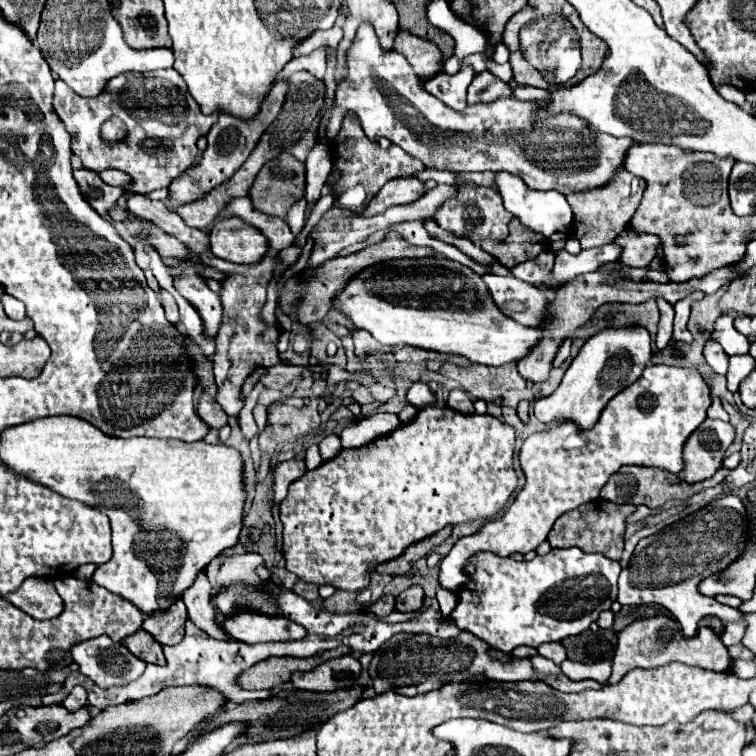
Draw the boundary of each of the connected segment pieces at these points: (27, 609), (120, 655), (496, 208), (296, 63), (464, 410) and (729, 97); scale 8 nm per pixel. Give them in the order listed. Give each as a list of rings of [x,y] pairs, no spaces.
[[[27,578],[15,592],[3,598],[35,620],[51,620],[63,612],[63,600],[53,580],[47,578]]]
[[[109,636],[75,644],[71,654],[73,662],[79,664],[81,674],[93,680],[99,688],[129,684],[131,680],[137,680],[147,666],[123,644],[115,644]]]
[[[459,180],[455,186],[457,186],[457,194],[453,198],[445,200],[445,204],[441,204],[441,208],[433,214],[433,220],[441,228],[445,228],[457,236],[469,238],[471,242],[477,242],[477,238],[481,238],[481,240],[485,240],[485,238],[505,240],[507,232],[509,232],[507,224],[513,216],[511,216],[511,212],[507,212],[503,208],[499,192],[491,186],[477,186],[469,180]]]
[[[315,50],[315,52],[311,52],[309,56],[293,58],[293,60],[281,70],[281,76],[291,76],[293,72],[307,70],[307,72],[311,72],[317,80],[323,80],[323,76],[325,76],[325,68],[327,68],[327,52],[323,52],[323,50]]]
[[[457,388],[457,390],[451,390],[451,392],[449,392],[447,406],[449,406],[449,408],[453,408],[453,410],[457,410],[457,412],[461,412],[461,414],[475,414],[473,398],[471,398],[465,390],[461,390],[461,388]]]
[[[725,84],[725,86],[719,86],[717,92],[719,92],[719,96],[723,96],[727,102],[735,102],[735,104],[739,104],[739,106],[745,104],[745,92],[737,90],[735,86],[727,86],[727,84]]]

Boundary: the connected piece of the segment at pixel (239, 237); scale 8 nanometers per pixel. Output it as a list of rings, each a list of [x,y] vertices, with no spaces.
[[[239,218],[215,222],[211,230],[211,252],[217,258],[235,264],[257,264],[269,250],[267,238],[251,224]]]

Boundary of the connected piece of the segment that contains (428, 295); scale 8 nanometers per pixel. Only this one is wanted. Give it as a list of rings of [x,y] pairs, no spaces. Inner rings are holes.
[[[405,258],[371,266],[349,280],[345,290],[335,298],[333,308],[339,308],[345,316],[351,318],[357,328],[367,330],[381,344],[407,344],[421,350],[465,356],[471,364],[485,366],[519,362],[531,352],[531,348],[535,348],[535,344],[539,344],[539,340],[545,338],[541,328],[529,328],[515,320],[509,320],[509,316],[503,316],[503,312],[499,312],[497,304],[491,300],[483,278],[471,268],[447,258]]]

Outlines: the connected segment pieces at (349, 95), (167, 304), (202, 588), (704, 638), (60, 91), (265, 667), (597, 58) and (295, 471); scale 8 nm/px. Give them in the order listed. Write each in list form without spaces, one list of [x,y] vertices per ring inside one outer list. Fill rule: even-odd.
[[[369,24],[359,26],[347,50],[347,80],[337,88],[335,104],[321,120],[323,142],[329,142],[339,132],[341,116],[347,110],[359,114],[369,140],[387,138],[427,168],[449,172],[507,170],[521,176],[531,190],[557,190],[565,196],[609,184],[623,166],[629,148],[635,146],[631,138],[595,136],[577,116],[567,112],[551,116],[543,104],[523,102],[513,94],[455,112],[419,84],[417,74],[401,54],[381,48]]]
[[[161,290],[161,304],[163,304],[163,308],[165,308],[165,316],[167,316],[167,320],[169,320],[173,326],[177,326],[177,324],[179,324],[177,304],[175,304],[173,296],[171,296],[169,292],[165,292],[165,290]]]
[[[201,572],[197,580],[193,582],[193,586],[183,592],[183,602],[187,606],[189,620],[215,640],[233,640],[231,636],[227,636],[227,632],[219,624],[215,606],[211,604],[211,590],[213,586],[209,584],[207,576]]]
[[[653,616],[647,620],[637,620],[631,626],[627,626],[619,634],[617,650],[613,656],[613,674],[609,676],[609,684],[617,684],[629,670],[633,668],[657,668],[671,662],[681,662],[689,666],[699,666],[713,672],[727,672],[731,666],[731,656],[727,648],[723,646],[721,638],[711,628],[699,628],[693,638],[687,638],[679,622],[669,616]]]
[[[129,72],[129,74],[121,74],[117,78],[113,78],[107,88],[103,90],[101,96],[97,98],[81,98],[79,94],[75,94],[65,82],[57,80],[55,82],[55,92],[53,92],[53,110],[55,114],[59,116],[59,120],[65,124],[65,130],[69,132],[71,136],[71,152],[75,156],[81,158],[83,162],[83,168],[89,168],[89,170],[105,170],[105,168],[115,168],[115,170],[121,170],[125,174],[131,176],[131,186],[127,186],[127,192],[135,192],[135,194],[149,194],[157,188],[167,188],[183,170],[187,170],[193,162],[195,162],[195,156],[197,156],[197,138],[205,136],[209,132],[209,128],[215,124],[217,120],[217,114],[215,116],[203,116],[199,106],[195,104],[195,100],[191,98],[191,94],[187,92],[185,88],[185,80],[181,76],[177,76],[173,80],[173,90],[183,90],[181,92],[181,98],[183,102],[169,102],[169,100],[163,100],[161,98],[161,92],[165,96],[171,94],[171,90],[159,90],[161,84],[157,86],[155,82],[149,82],[149,78],[145,74],[135,74],[135,72]],[[111,118],[117,118],[123,122],[125,126],[125,138],[117,144],[109,144],[101,138],[101,126],[105,120],[111,120]]]
[[[321,654],[313,658],[269,658],[259,662],[257,666],[249,668],[241,676],[241,686],[247,690],[261,690],[261,688],[275,688],[283,682],[291,680],[291,674],[297,670],[311,670],[325,662]]]
[[[571,10],[571,12],[567,12],[567,14],[569,14],[567,20],[569,20],[571,24],[575,24],[575,30],[577,30],[577,34],[581,36],[581,50],[583,50],[583,68],[581,68],[581,70],[583,70],[585,76],[595,74],[595,72],[601,68],[603,60],[605,60],[607,44],[585,28],[585,24],[579,20],[579,14],[577,14],[575,10]]]
[[[291,459],[278,464],[275,467],[275,504],[279,504],[285,494],[287,494],[287,488],[293,480],[299,480],[303,474],[307,472],[304,460]]]

